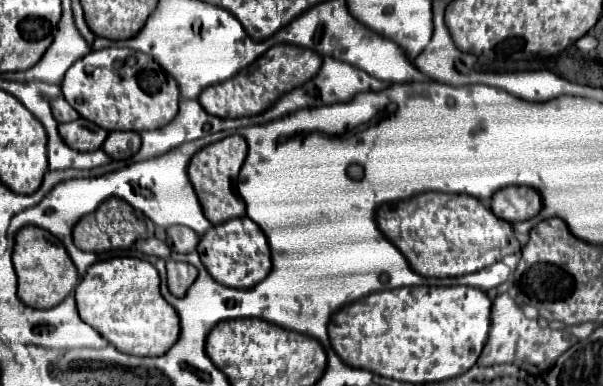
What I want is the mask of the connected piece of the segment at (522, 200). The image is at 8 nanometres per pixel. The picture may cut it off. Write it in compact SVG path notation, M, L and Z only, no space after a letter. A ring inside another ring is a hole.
M507 186L501 188L491 202L491 210L495 216L509 220L509 222L521 222L537 216L543 208L543 200L535 188L527 186Z

